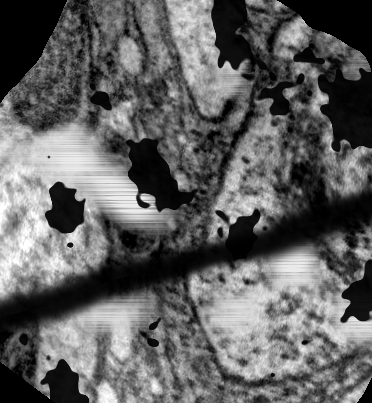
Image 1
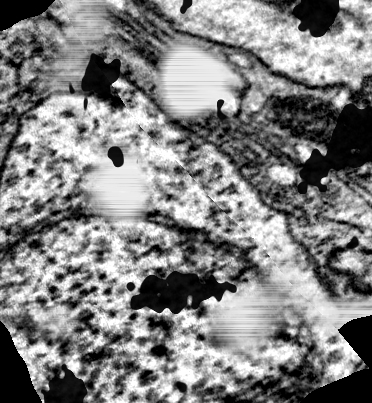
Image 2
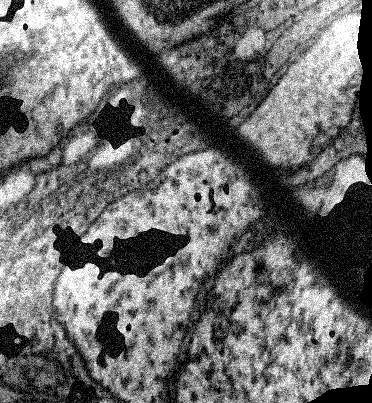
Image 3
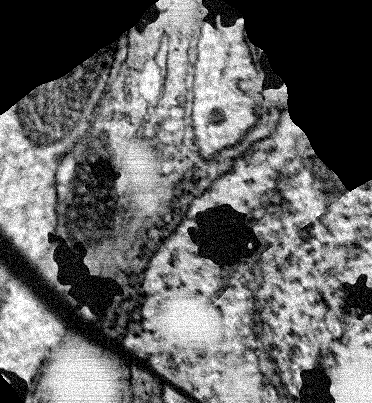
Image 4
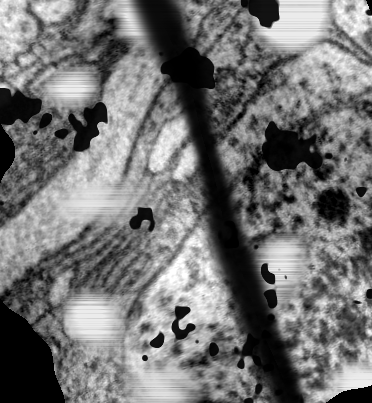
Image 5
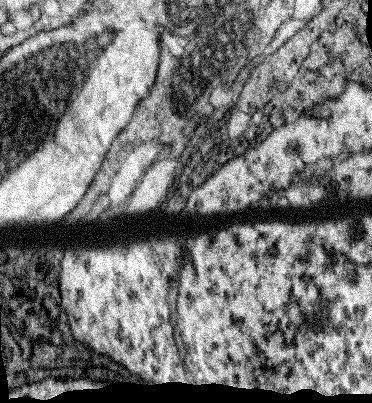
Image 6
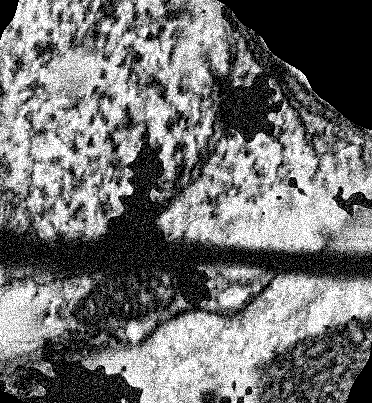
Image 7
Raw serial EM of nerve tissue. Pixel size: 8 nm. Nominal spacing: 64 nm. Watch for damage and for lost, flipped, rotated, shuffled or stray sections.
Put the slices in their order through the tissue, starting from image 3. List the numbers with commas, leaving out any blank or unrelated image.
3, 1, 4, 7, 2, 6, 5

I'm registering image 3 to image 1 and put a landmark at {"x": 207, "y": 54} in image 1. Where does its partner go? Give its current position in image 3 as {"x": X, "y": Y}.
{"x": 291, "y": 111}

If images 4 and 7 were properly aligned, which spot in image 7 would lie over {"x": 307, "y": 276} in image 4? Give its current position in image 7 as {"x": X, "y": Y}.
{"x": 94, "y": 168}

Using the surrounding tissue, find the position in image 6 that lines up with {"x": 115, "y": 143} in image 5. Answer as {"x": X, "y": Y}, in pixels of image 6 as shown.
{"x": 87, "y": 148}

